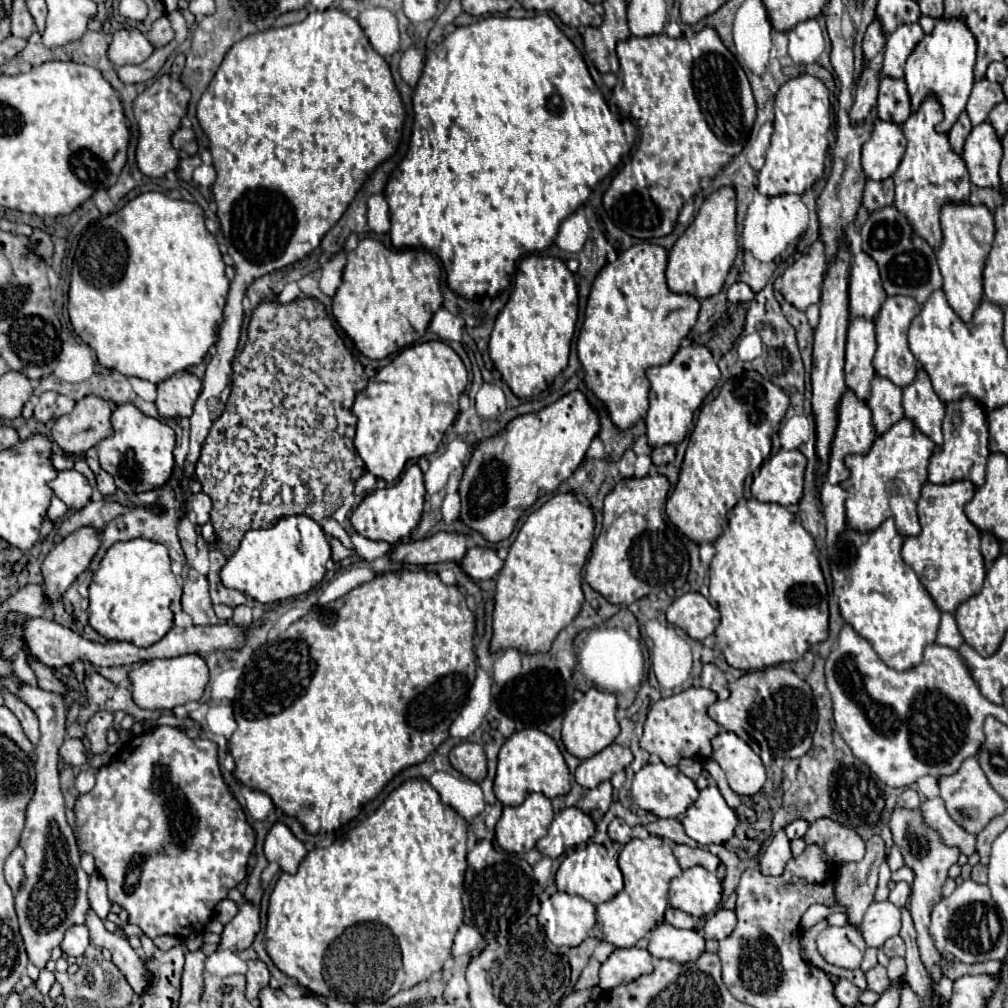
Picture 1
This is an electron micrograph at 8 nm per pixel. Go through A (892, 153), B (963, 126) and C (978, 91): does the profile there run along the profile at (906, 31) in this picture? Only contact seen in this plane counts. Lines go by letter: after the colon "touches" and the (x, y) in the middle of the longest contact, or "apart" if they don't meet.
A: apart
B: apart
C: apart

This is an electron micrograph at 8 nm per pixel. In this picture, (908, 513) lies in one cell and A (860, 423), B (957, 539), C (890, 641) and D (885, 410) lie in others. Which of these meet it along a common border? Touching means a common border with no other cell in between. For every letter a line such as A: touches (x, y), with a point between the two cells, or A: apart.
A: touches (854, 453)
B: touches (917, 514)
C: touches (878, 526)
D: touches (890, 426)

